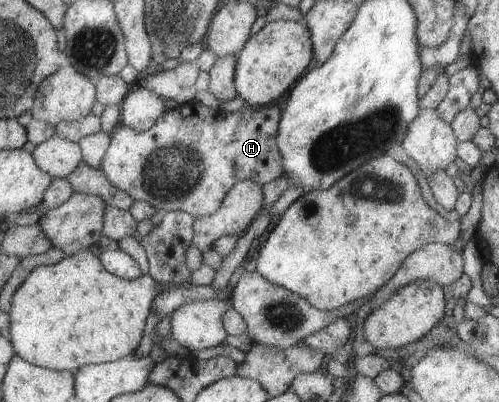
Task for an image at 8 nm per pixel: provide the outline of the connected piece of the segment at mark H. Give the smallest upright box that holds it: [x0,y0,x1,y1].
[99,102,283,218]

